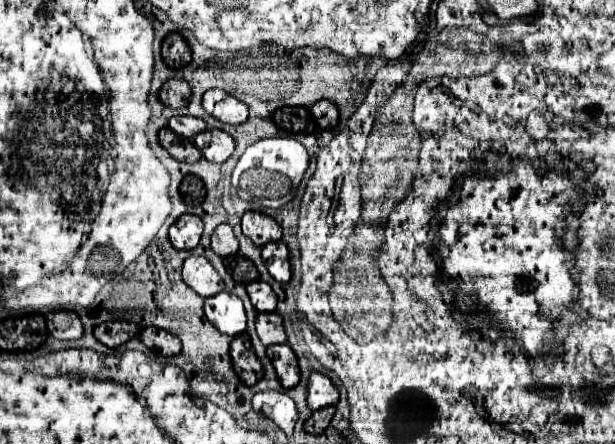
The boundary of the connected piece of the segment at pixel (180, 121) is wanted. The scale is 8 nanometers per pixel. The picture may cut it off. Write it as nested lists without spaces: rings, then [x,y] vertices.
[[[174,116],[174,118],[170,118],[168,126],[174,134],[184,136],[184,138],[194,138],[196,134],[206,130],[206,122],[200,118],[194,118],[194,116]]]

